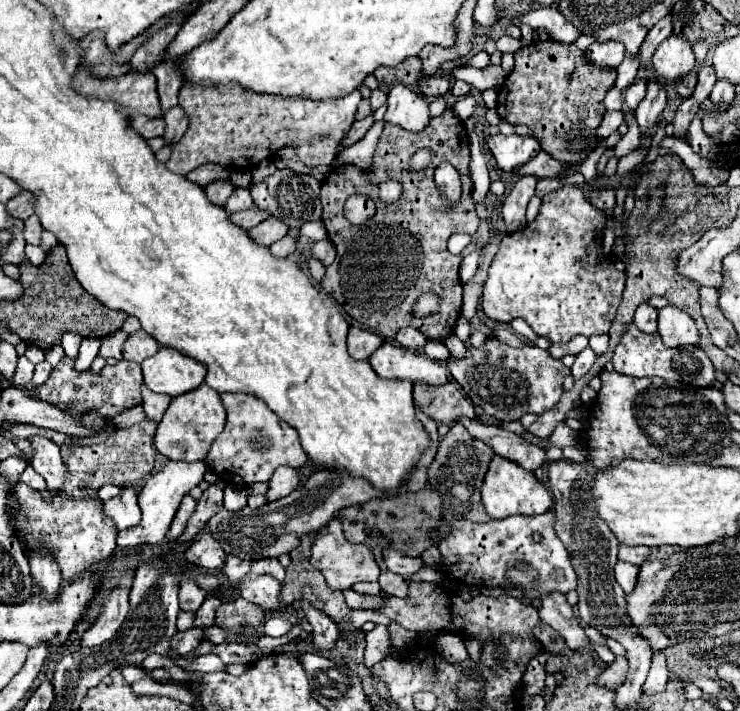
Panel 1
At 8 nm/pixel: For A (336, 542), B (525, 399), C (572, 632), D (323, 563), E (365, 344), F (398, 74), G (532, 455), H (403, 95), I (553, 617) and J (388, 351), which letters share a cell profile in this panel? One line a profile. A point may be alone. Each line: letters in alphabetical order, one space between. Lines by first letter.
A D
B
C I
E
F
G
H
J

